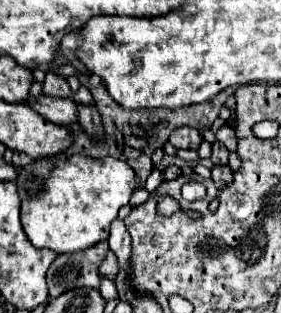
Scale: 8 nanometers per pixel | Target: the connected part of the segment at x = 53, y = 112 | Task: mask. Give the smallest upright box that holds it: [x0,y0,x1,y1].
[26,96,78,126]

